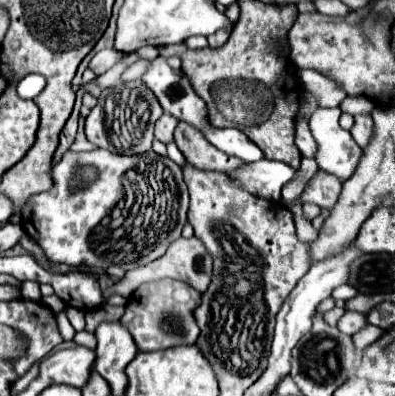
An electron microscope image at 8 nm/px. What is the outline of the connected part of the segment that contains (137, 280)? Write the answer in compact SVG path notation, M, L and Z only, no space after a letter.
M179 237L177 241L173 241L173 245L167 249L167 253L163 257L159 257L157 261L153 261L149 265L143 265L143 267L137 267L133 271L127 271L123 281L119 281L113 287L104 290L101 306L107 302L107 299L113 293L119 293L119 295L125 297L125 295L131 295L141 283L149 283L149 281L157 281L157 279L165 279L165 277L187 281L193 289L197 289L199 293L205 293L205 289L209 287L209 281L211 281L211 273L213 273L213 257L205 249L205 245L197 237L191 237L191 239Z

